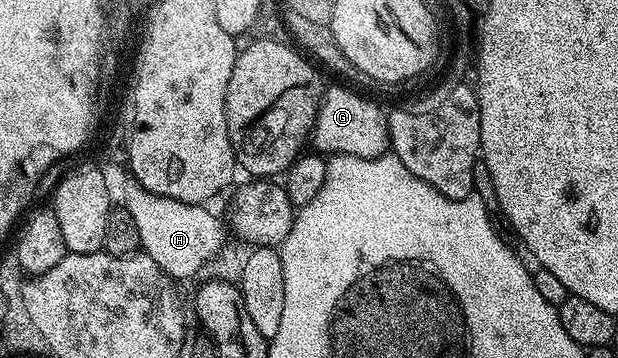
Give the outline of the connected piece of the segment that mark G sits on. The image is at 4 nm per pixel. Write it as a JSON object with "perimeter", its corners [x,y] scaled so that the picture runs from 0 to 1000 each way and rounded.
{"perimeter":[[[529,240],[523,251],[521,279],[515,296],[515,324],[508,341],[505,369],[506,419],[528,439],[536,433],[568,433],[570,439],[583,439],[584,444],[607,444],[608,439],[626,430],[631,422],[631,363],[628,360],[626,313],[623,307],[618,313],[602,279],[591,277],[586,268],[591,263],[581,260],[565,240],[552,240]]]}

